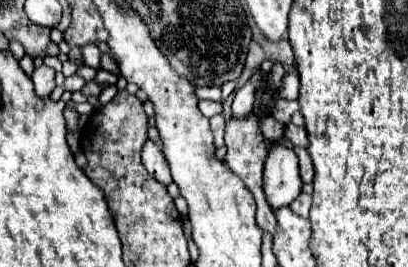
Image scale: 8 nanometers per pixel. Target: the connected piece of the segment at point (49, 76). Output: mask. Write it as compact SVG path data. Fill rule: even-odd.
M47 65L35 67L31 79L35 83L35 93L39 97L47 97L55 89L55 71L51 67L47 67Z

